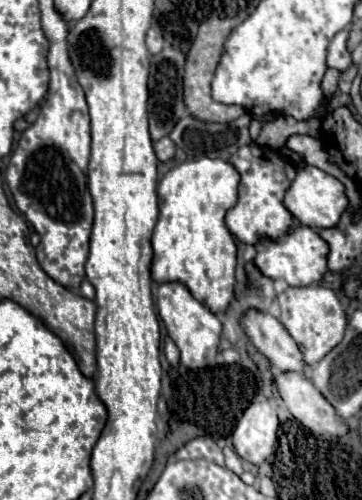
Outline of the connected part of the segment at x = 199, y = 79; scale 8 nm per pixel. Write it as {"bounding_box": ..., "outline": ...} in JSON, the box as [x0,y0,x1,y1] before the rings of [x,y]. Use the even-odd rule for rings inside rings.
{"bounding_box":[184,17,242,123],"outline":[[[208,17],[200,29],[198,35],[192,43],[192,49],[188,53],[188,61],[186,61],[186,75],[184,75],[184,101],[186,107],[192,111],[194,117],[204,119],[204,121],[220,121],[220,123],[230,123],[234,119],[238,119],[242,115],[242,107],[240,105],[222,105],[218,101],[212,99],[210,95],[210,81],[214,77],[214,69],[220,61],[220,55],[224,51],[224,43],[230,35],[230,31],[236,27],[238,23],[234,23],[234,19],[224,17]]]}

